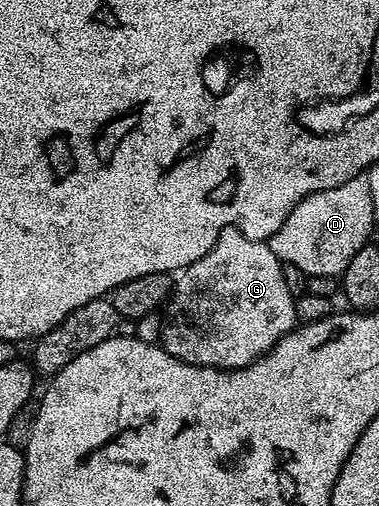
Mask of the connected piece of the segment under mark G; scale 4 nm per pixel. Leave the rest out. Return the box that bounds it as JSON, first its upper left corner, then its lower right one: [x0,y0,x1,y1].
[161,228,296,368]

